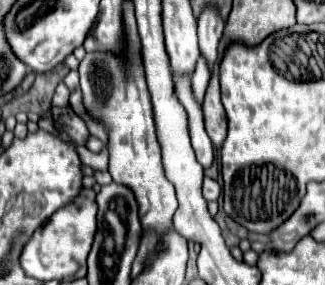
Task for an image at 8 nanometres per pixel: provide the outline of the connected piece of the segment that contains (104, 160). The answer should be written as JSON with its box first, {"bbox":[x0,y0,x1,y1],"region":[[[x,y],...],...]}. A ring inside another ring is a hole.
{"bbox":[75,144,109,171],"region":[[[75,144],[75,149],[81,158],[84,166],[91,167],[97,171],[103,171],[108,168],[109,153],[107,148],[104,148],[99,153],[89,151],[85,146]]]}

